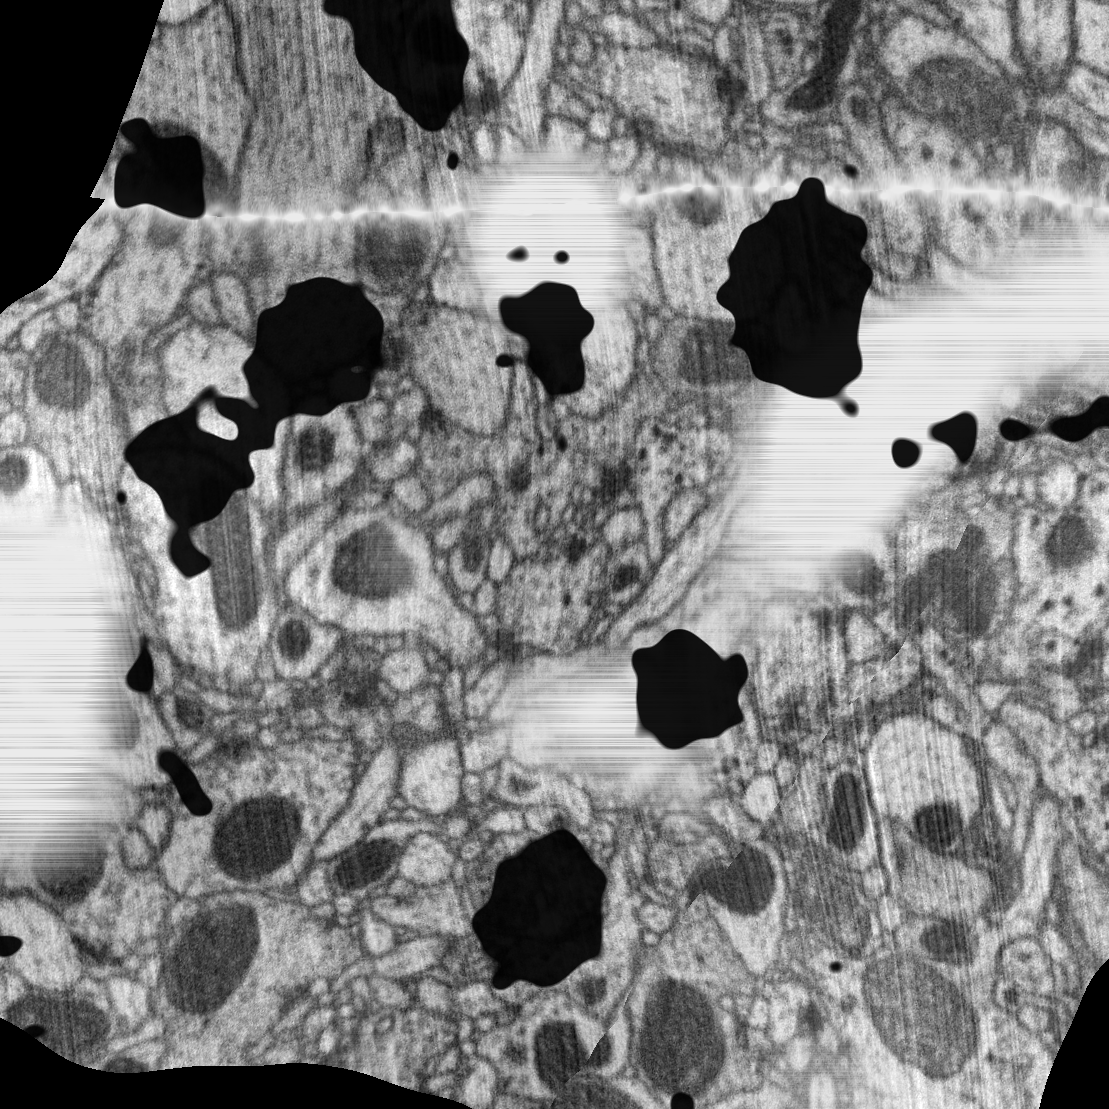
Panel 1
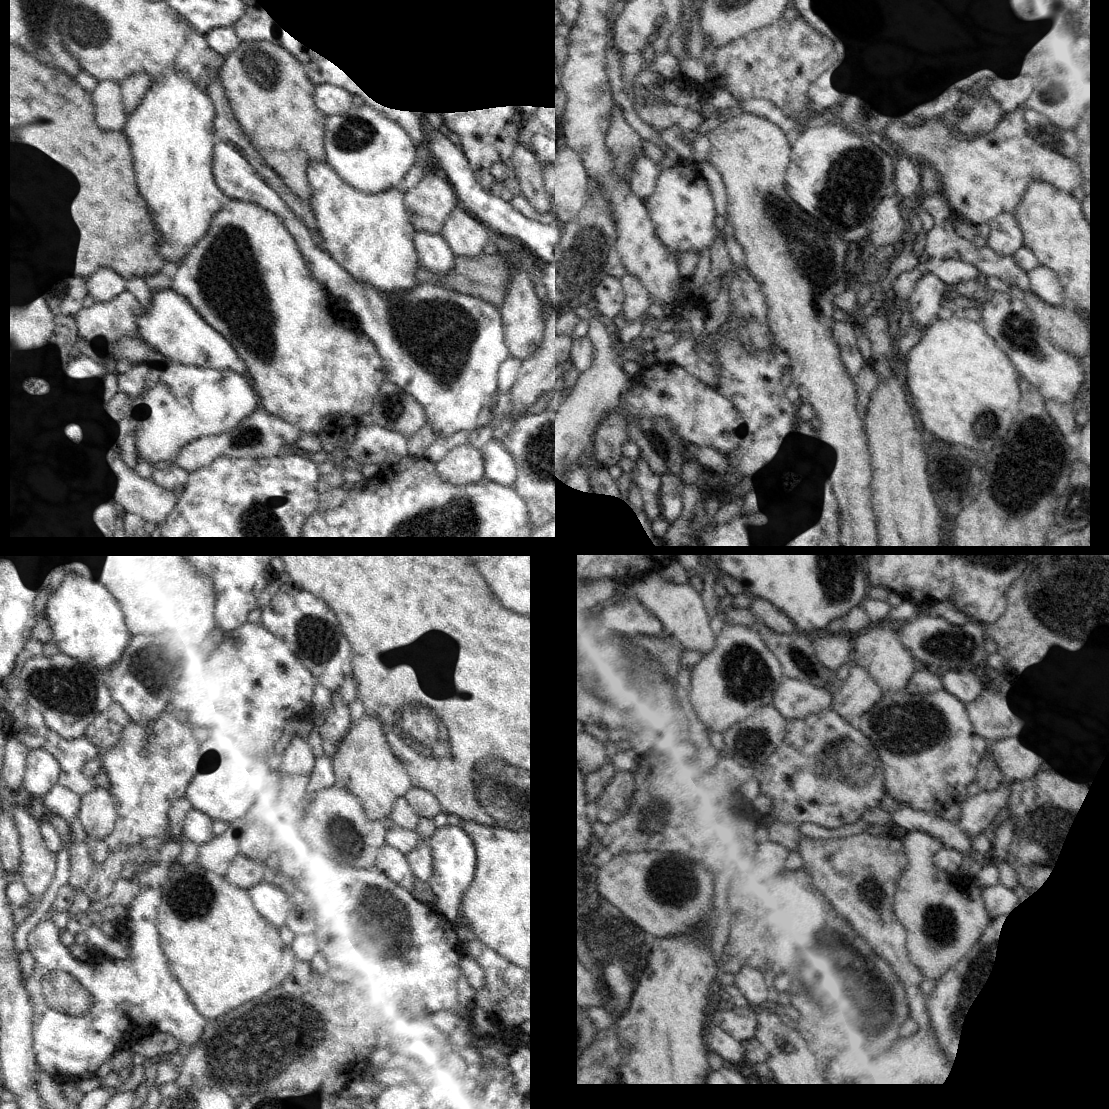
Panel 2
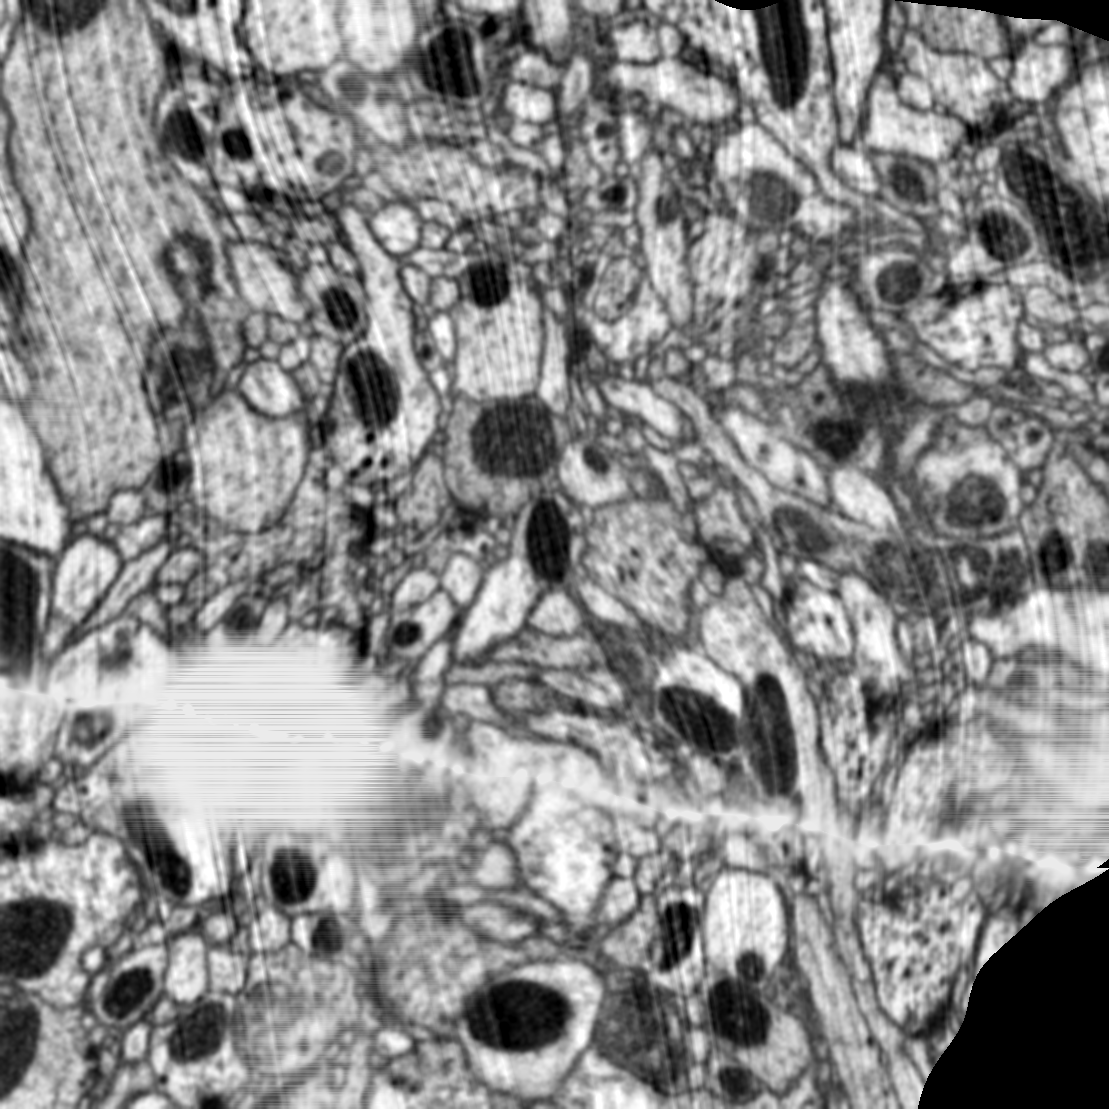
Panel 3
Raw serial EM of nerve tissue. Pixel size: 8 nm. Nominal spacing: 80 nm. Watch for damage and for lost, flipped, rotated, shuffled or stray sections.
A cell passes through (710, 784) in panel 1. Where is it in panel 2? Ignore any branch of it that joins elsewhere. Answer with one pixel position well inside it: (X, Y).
(590, 753)

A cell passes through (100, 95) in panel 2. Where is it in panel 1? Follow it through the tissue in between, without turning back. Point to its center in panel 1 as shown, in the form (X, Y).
(231, 297)

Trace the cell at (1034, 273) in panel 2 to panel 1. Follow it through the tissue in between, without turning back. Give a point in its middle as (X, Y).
(761, 801)

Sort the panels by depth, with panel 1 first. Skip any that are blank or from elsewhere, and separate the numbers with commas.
1, 3, 2

